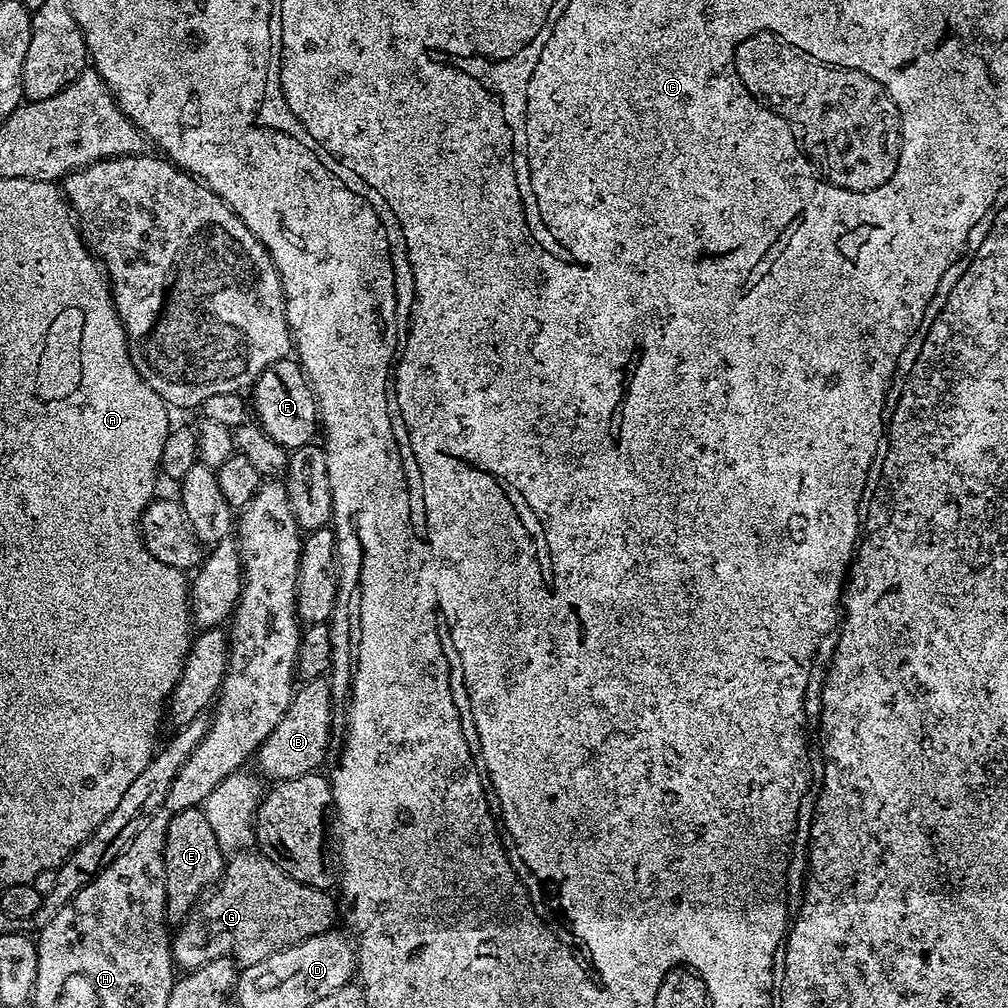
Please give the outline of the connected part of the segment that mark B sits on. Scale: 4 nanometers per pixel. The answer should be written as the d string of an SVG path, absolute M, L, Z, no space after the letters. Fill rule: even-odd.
M327 679L305 680L295 689L290 706L278 726L261 742L254 757L254 764L260 767L261 777L269 776L269 781L289 780L315 773L324 760L324 751L328 748L328 727L332 724L332 696L328 693Z

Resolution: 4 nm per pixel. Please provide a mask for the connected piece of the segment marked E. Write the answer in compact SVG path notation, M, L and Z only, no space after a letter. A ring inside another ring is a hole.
M203 807L183 808L180 812L171 813L164 843L164 911L167 919L183 921L206 890L219 881L225 863L225 853L210 830L210 822L206 822Z

